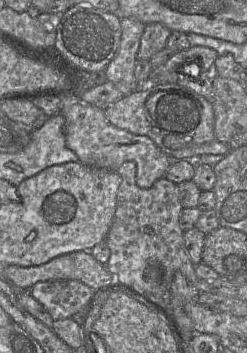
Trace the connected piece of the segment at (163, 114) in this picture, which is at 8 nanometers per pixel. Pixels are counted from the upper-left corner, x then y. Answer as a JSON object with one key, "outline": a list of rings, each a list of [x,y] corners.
{"outline":[[[176,81],[134,91],[104,108],[107,120],[115,127],[135,135],[149,137],[172,160],[189,159],[200,155],[226,155],[229,146],[218,141],[214,134],[212,103]]]}

